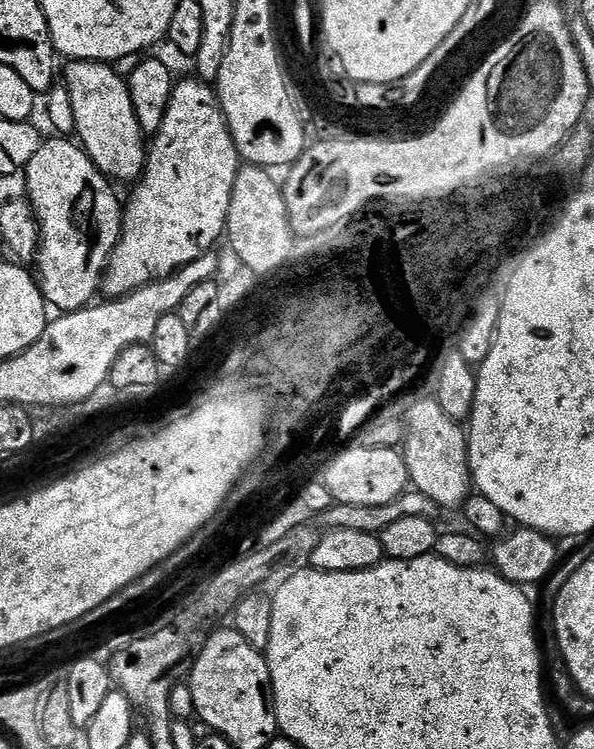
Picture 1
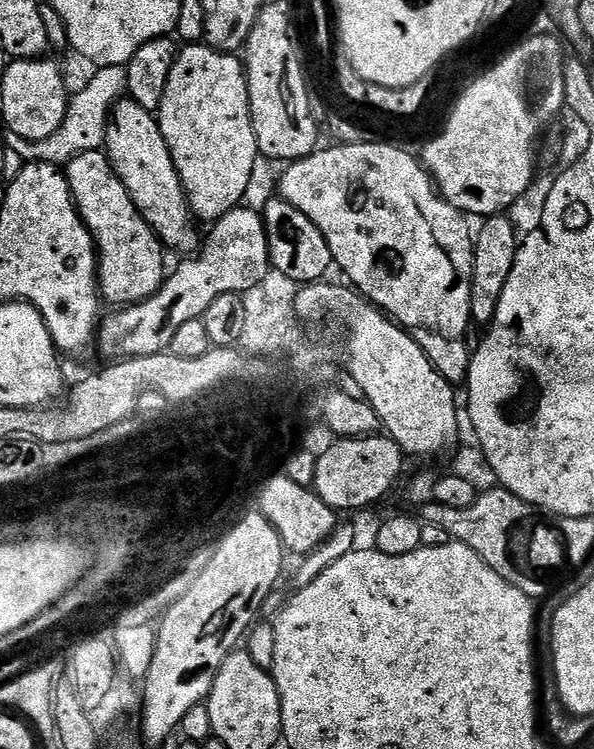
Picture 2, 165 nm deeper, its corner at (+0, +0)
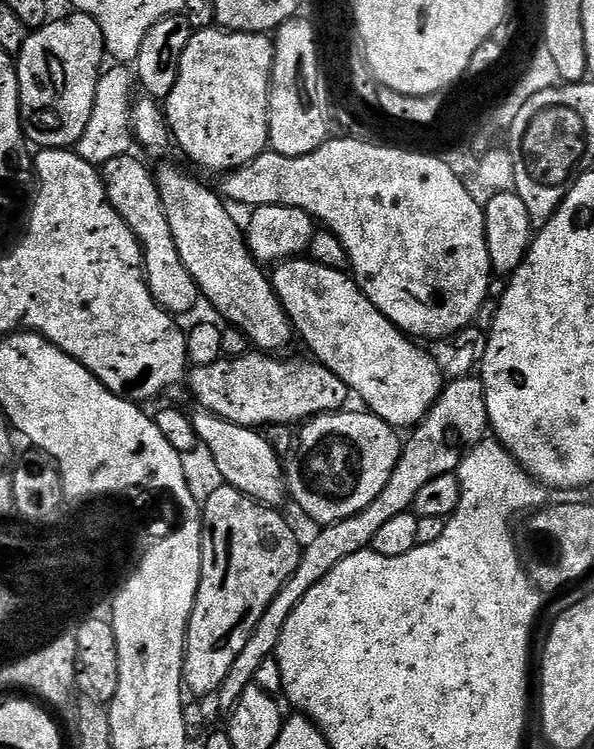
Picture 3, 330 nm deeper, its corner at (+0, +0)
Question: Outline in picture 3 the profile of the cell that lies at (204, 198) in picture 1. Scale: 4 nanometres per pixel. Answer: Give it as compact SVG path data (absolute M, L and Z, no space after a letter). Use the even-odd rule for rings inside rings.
M219 27L193 31L178 66L174 90L163 105L171 139L208 172L227 174L261 156L268 143L268 91L274 40L263 32L229 32Z

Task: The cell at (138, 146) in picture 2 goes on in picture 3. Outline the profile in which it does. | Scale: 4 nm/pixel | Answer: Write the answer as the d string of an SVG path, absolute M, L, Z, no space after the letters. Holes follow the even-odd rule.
M176 168L155 169L154 175L178 258L190 270L201 297L209 300L228 319L227 323L240 329L259 351L279 353L279 348L294 340L292 321L284 313L265 269L253 259L241 225L239 228L228 213L229 205L206 185Z

